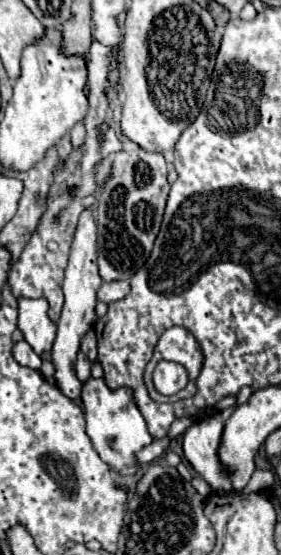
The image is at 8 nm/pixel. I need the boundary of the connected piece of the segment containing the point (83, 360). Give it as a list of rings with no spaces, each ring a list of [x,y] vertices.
[[[79,351],[79,357],[77,357],[77,377],[81,381],[87,381],[91,377],[91,361],[81,351]]]

